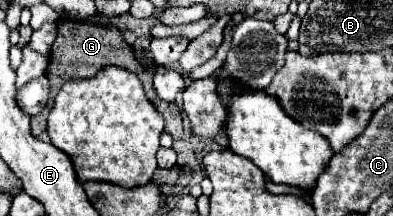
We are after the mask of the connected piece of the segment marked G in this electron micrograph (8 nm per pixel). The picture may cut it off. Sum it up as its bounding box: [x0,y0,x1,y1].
[46,19,154,101]

